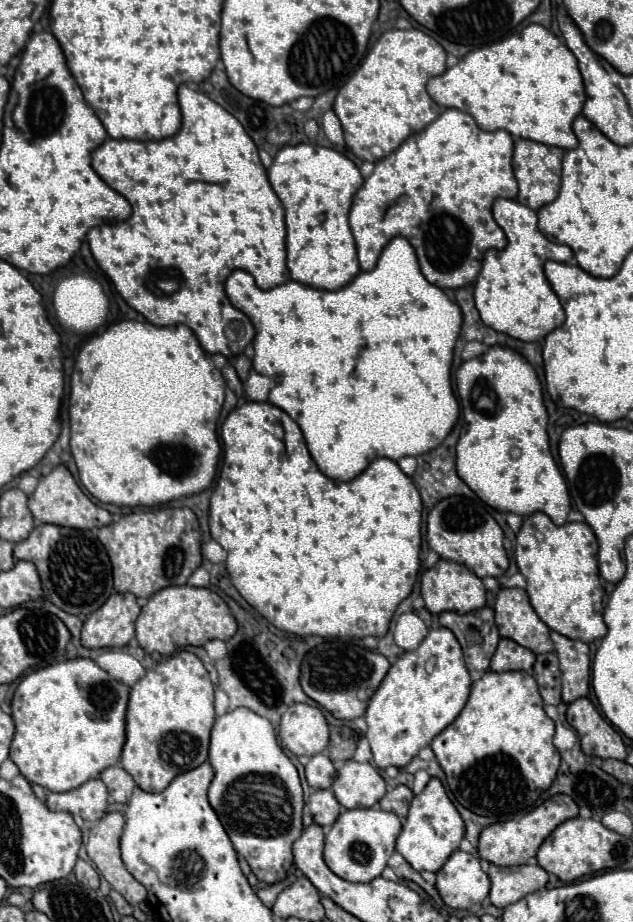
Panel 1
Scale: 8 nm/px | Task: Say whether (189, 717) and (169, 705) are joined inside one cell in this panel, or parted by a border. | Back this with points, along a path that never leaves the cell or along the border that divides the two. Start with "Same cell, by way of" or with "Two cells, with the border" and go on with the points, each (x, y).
Same cell, by way of (179, 707)

